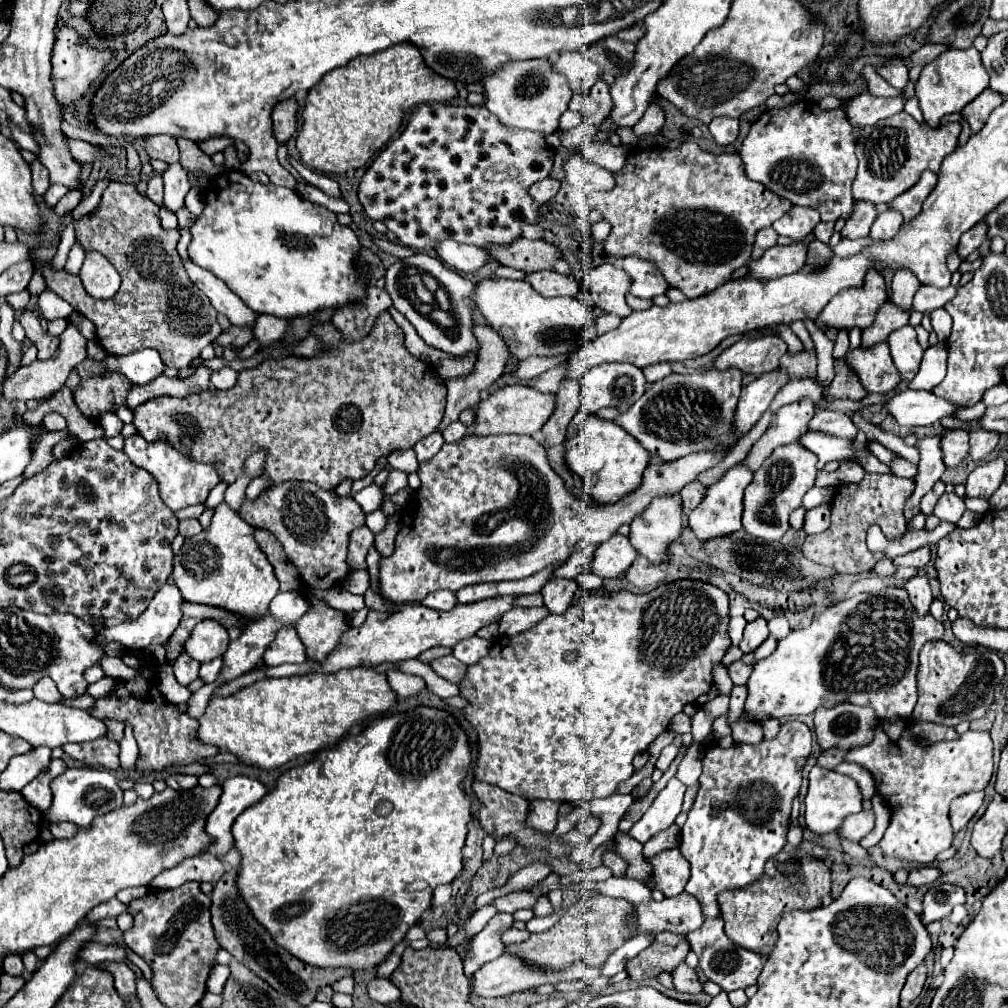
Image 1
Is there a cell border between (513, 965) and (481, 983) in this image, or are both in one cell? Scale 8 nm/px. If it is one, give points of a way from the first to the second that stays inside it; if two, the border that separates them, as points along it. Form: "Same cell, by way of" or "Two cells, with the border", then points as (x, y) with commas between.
Same cell, by way of (498, 979)

